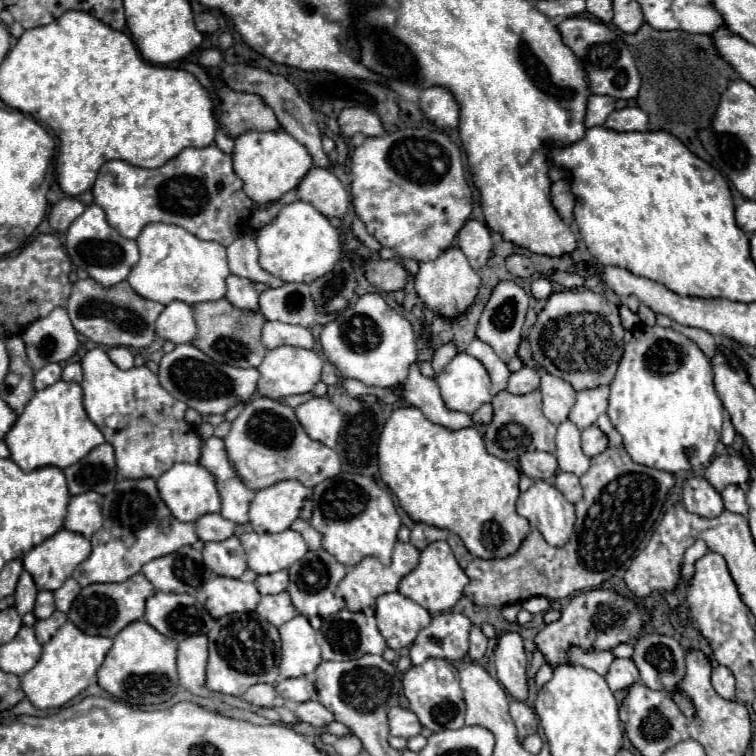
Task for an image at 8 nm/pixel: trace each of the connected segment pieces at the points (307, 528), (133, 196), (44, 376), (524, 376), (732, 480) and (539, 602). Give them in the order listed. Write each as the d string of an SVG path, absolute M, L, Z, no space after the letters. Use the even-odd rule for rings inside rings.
M297 518L291 528L297 530L297 532L305 538L305 542L309 544L309 550L319 550L319 548L321 548L321 534L319 534L307 520Z
M215 144L207 148L185 148L179 156L175 156L157 170L135 168L123 160L105 162L93 186L93 200L105 210L109 224L113 224L113 228L117 228L117 232L121 232L121 236L125 238L137 238L143 226L151 222L165 222L177 224L201 240L213 240L223 246L229 246L239 236L237 230L241 230L241 226L251 214L251 208L255 208L255 202L249 200L249 196L243 192L243 180L233 172L231 154L221 152ZM153 174L157 174L159 178L159 182L155 184L149 182Z
M47 364L43 366L37 374L35 374L35 388L37 390L43 390L51 384L55 384L57 380L61 380L61 364Z
M523 366L519 372L511 374L509 386L507 386L507 390L511 394L517 394L517 396L529 394L529 392L533 392L537 388L539 388L539 374L533 368L527 368L527 366Z
M725 454L717 456L709 468L705 470L705 478L711 482L711 486L721 492L729 484L743 484L749 480L749 468L745 458L739 454Z
M535 596L523 602L523 608L529 610L531 614L539 614L539 612L547 612L549 610L549 600L543 596Z

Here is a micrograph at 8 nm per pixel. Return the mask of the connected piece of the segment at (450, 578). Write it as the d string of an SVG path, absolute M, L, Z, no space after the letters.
M445 540L433 542L429 544L423 552L421 552L421 560L417 564L417 568L413 572L409 572L401 582L399 582L399 592L411 600L415 600L417 604L421 604L425 610L429 610L431 614L441 614L451 610L457 600L463 596L463 588L469 584L469 578L465 576L465 572L461 570L461 566L457 564L449 544Z

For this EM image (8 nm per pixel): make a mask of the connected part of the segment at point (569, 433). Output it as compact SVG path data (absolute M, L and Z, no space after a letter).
M565 420L559 424L557 430L557 460L559 460L559 468L563 472L571 472L571 474L585 474L591 466L591 458L583 454L581 450L581 430L571 422Z

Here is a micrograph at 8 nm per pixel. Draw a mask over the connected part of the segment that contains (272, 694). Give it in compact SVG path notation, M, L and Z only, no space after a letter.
M255 684L245 694L243 700L255 704L255 706L283 706L285 698L277 696L273 684Z

